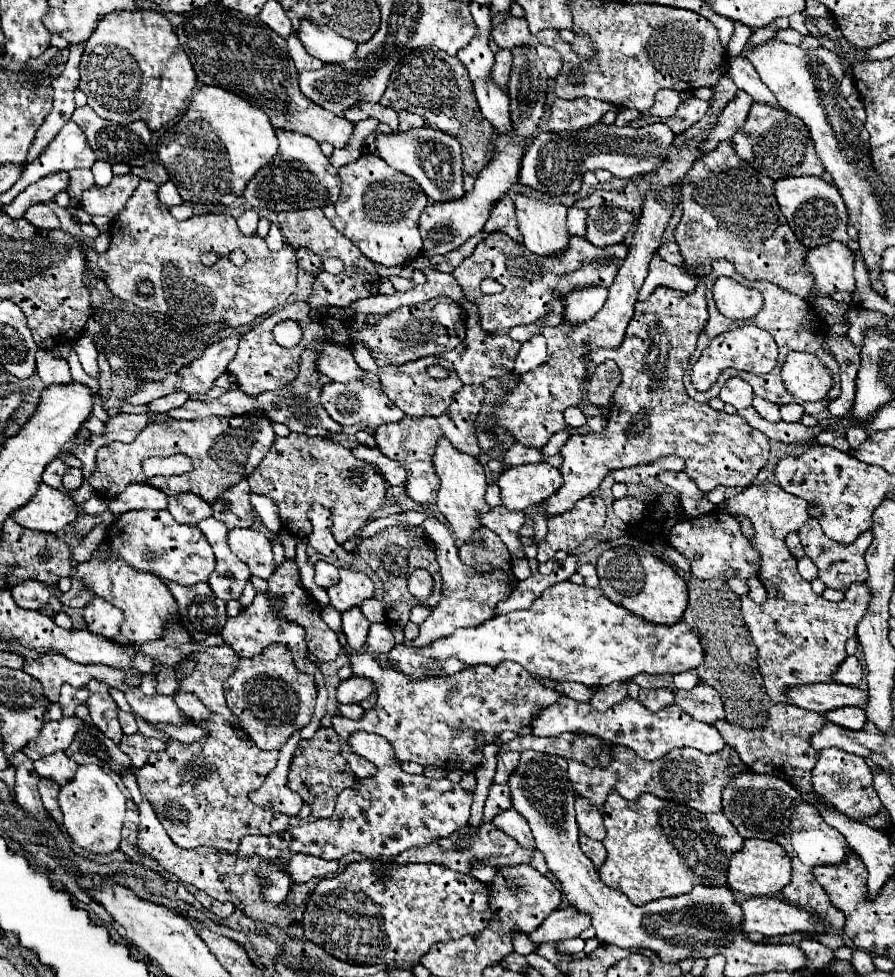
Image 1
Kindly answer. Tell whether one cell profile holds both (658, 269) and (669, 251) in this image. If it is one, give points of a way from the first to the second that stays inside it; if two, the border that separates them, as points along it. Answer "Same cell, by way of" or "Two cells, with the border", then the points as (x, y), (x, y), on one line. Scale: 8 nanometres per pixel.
Two cells, with the border (657, 253), (659, 254), (659, 256), (661, 256), (663, 260), (665, 260), (665, 262), (678, 266), (683, 266)

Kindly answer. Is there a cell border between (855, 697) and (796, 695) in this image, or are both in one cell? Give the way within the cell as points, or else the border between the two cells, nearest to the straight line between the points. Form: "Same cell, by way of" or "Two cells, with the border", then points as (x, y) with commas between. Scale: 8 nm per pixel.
Same cell, by way of (849, 692)

